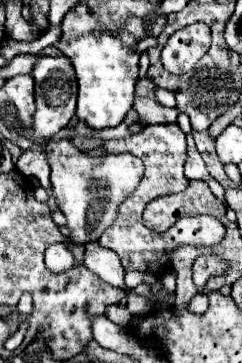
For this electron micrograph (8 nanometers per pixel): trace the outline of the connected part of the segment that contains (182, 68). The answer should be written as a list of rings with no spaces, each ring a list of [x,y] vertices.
[[[194,23],[184,29],[182,35],[172,35],[162,49],[162,65],[168,73],[182,75],[188,73],[210,47],[210,27],[204,23]]]

